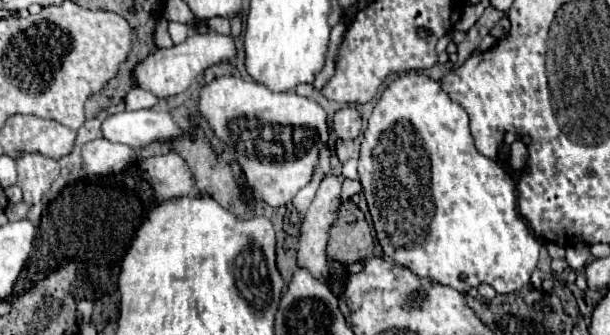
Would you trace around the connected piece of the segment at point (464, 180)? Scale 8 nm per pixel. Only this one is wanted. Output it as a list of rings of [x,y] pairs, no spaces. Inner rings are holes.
[[[411,73],[411,75],[403,75],[399,79],[395,79],[381,95],[379,103],[373,109],[373,115],[369,117],[369,125],[367,131],[363,133],[363,141],[361,141],[361,157],[359,157],[359,179],[363,185],[363,193],[367,197],[369,203],[369,211],[373,217],[373,225],[377,231],[377,239],[383,247],[383,253],[397,261],[399,265],[407,267],[413,275],[419,275],[419,279],[431,279],[433,283],[443,283],[449,285],[461,293],[467,293],[473,287],[479,287],[481,283],[491,285],[497,293],[511,293],[521,289],[523,285],[529,283],[531,273],[537,265],[539,259],[539,243],[534,234],[527,227],[527,223],[523,221],[523,217],[519,215],[519,207],[517,207],[517,193],[515,193],[515,183],[510,174],[503,169],[496,161],[481,155],[475,149],[471,131],[469,131],[469,117],[465,113],[463,107],[459,107],[455,101],[449,99],[449,95],[441,89],[441,85],[437,81],[433,81],[431,77],[423,75],[423,73]]]

